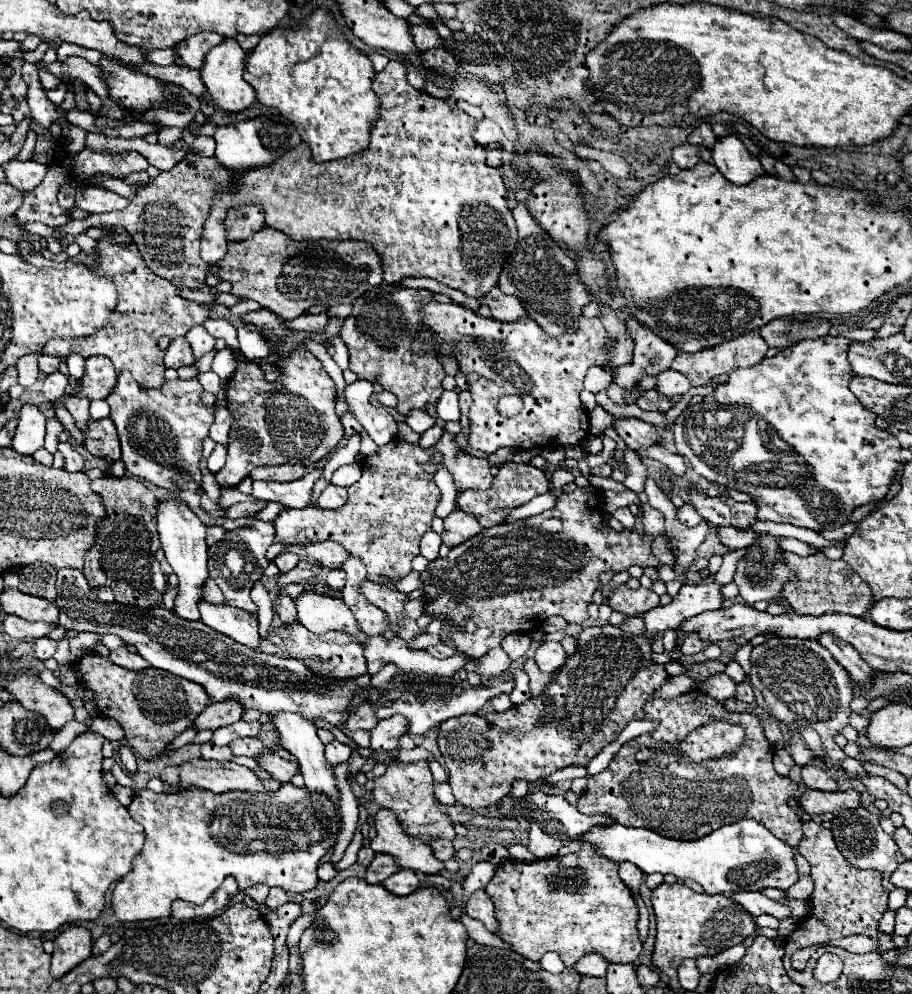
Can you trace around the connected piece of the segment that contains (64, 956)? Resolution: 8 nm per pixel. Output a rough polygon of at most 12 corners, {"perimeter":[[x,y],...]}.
{"perimeter":[[69,925],[53,939],[53,977],[61,977],[91,955],[93,937]]}

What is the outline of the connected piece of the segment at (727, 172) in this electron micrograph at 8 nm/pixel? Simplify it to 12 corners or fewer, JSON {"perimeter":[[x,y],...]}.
{"perimeter":[[735,135],[717,139],[713,165],[735,185],[765,173]]}

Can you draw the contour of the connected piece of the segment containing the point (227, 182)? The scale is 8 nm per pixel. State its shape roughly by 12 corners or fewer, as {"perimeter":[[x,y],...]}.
{"perimeter":[[187,153],[121,211],[61,227],[20,223],[59,253],[57,233],[119,225],[153,273],[203,289],[203,223],[239,183]]}

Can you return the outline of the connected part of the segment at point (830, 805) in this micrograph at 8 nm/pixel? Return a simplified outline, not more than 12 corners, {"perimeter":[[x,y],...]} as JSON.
{"perimeter":[[805,789],[799,805],[809,815],[861,805],[857,791]]}

